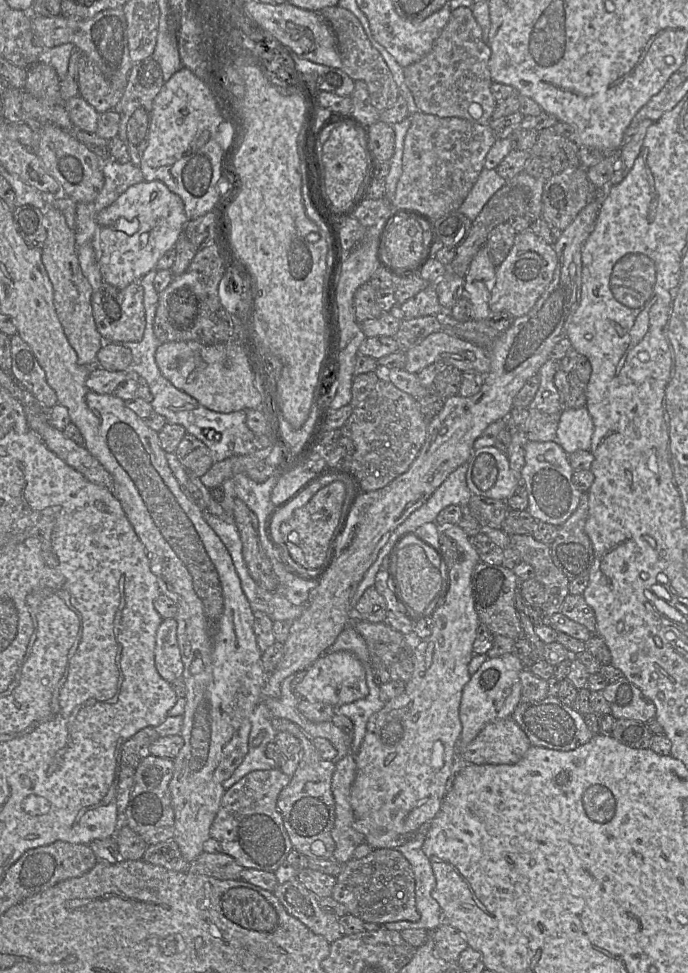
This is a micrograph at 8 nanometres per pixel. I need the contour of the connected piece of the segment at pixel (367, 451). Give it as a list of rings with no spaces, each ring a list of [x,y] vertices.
[[[383,374],[374,389],[353,411],[341,429],[342,436],[354,443],[354,453],[349,456],[350,469],[358,478],[363,492],[383,488],[412,464],[427,436],[428,420],[422,414],[419,402],[391,383]]]

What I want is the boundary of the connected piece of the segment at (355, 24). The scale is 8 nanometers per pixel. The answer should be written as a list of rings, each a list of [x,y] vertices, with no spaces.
[[[338,5],[323,8],[319,13],[330,24],[335,34],[337,50],[342,61],[341,69],[354,81],[362,80],[366,83],[370,102],[379,112],[390,108],[399,96],[399,89],[381,54],[368,40],[360,21],[349,10]]]

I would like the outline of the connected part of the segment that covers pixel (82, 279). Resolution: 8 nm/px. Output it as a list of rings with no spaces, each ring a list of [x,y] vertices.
[[[49,207],[42,212],[47,230],[47,238],[42,248],[42,262],[53,286],[57,316],[69,344],[76,351],[78,364],[97,366],[97,354],[105,341],[96,328],[91,304],[93,289],[79,264],[75,232],[69,228],[65,216],[58,209]]]

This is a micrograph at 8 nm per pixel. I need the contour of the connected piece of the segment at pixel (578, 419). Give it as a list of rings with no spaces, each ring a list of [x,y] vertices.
[[[587,407],[564,408],[558,424],[556,441],[567,454],[591,450],[594,423]]]

